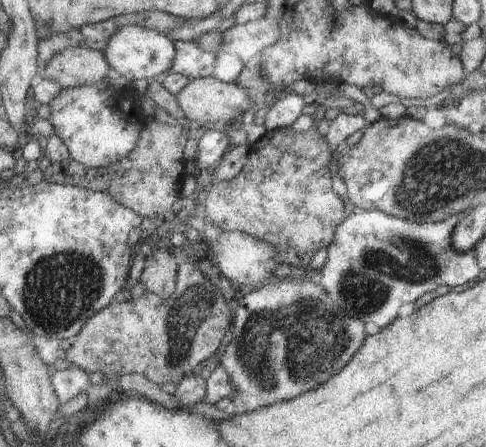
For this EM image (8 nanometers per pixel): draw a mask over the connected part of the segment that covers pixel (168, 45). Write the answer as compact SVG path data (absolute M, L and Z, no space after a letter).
M123 25L122 29L111 37L106 51L103 53L105 53L113 73L124 76L129 82L161 80L173 67L173 59L175 59L174 43L165 34L135 25Z

